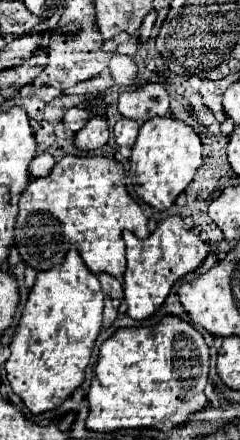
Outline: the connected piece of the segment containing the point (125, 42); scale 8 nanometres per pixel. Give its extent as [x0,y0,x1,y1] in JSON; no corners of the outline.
[103,32,139,54]

